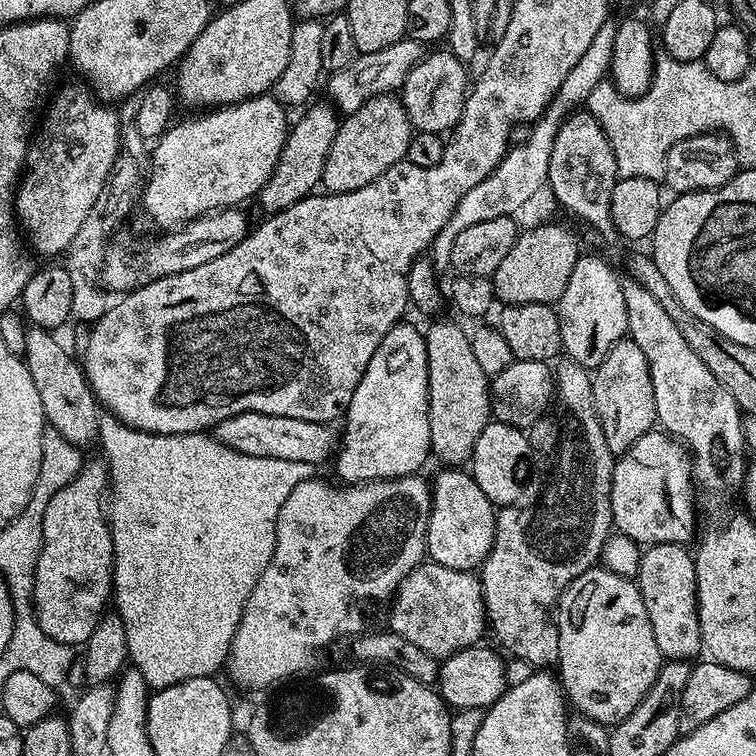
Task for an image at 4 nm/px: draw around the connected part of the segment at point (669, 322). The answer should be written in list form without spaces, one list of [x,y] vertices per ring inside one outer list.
[[[631,278],[621,279],[622,298],[626,302],[626,318],[628,319],[627,335],[646,354],[646,362],[650,366],[650,378],[654,382],[654,406],[656,407],[656,424],[669,436],[680,441],[688,449],[692,457],[692,474],[697,489],[708,499],[712,508],[720,508],[724,500],[737,494],[738,489],[743,485],[746,473],[746,445],[744,442],[744,420],[734,398],[706,370],[706,362],[686,346],[686,338],[682,338],[678,326],[674,326],[674,318],[662,310],[658,298],[650,294],[637,280]]]

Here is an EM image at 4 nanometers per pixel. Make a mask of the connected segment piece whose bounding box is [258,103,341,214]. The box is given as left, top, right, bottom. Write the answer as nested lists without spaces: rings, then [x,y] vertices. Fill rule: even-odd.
[[[327,103],[305,107],[300,121],[293,123],[288,129],[288,137],[282,146],[282,154],[278,158],[278,166],[274,166],[274,174],[262,186],[258,201],[265,208],[265,213],[281,212],[294,202],[305,200],[321,187],[324,179],[326,158],[330,154],[330,146],[334,146],[334,138],[340,129],[341,117],[335,107]]]

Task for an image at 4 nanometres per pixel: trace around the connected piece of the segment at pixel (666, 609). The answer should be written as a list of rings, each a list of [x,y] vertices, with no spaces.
[[[649,544],[641,551],[640,568],[638,573],[638,583],[640,585],[640,593],[642,594],[642,602],[646,606],[646,614],[650,614],[650,630],[654,630],[654,642],[658,642],[658,650],[661,657],[665,661],[669,660],[687,660],[695,661],[696,655],[702,652],[702,630],[698,622],[698,602],[696,601],[696,562],[693,553],[689,551],[683,544]]]

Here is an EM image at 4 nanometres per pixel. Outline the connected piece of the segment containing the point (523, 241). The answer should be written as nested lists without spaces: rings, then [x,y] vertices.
[[[540,224],[525,232],[523,229],[514,246],[510,246],[510,254],[502,258],[498,270],[490,277],[497,301],[504,306],[530,302],[555,305],[562,298],[562,290],[566,290],[566,282],[570,282],[570,274],[581,255],[575,236],[558,224]]]

